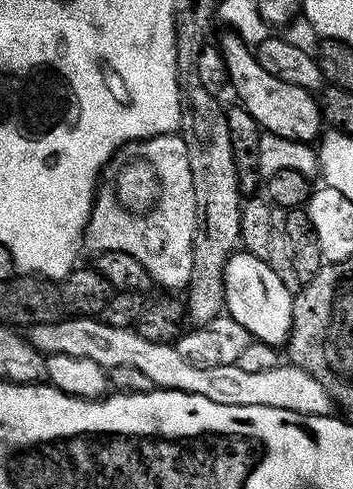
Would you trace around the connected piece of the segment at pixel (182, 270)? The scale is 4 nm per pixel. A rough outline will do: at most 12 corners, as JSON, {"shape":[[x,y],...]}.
{"shape":[[123,145],[100,177],[85,248],[124,251],[155,286],[192,275],[188,147]]}

